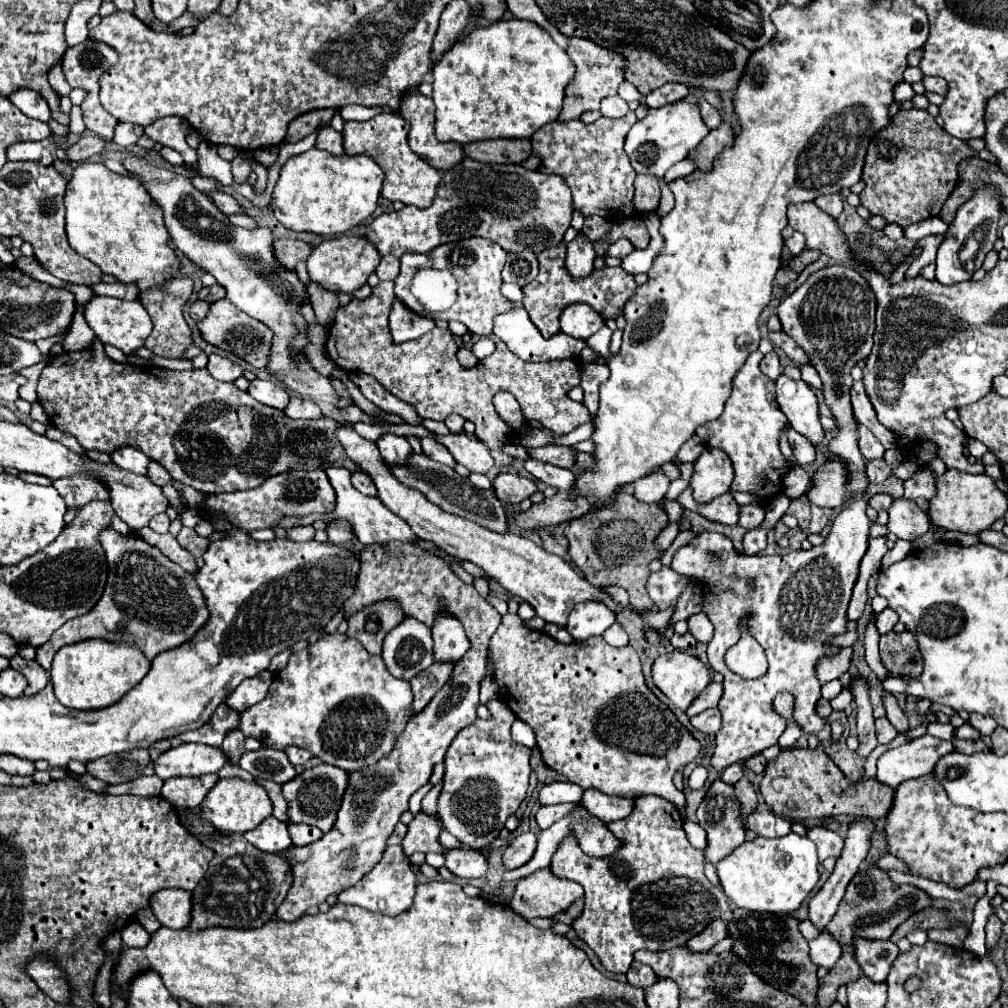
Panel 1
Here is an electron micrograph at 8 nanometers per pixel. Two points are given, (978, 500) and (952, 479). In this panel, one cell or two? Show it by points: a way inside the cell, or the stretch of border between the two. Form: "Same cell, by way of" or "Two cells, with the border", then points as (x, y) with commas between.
Same cell, by way of (968, 505)

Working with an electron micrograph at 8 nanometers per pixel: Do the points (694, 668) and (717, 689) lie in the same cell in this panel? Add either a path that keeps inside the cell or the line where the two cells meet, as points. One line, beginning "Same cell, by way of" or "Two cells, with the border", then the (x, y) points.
Two cells, with the border (685, 711), (712, 681)

